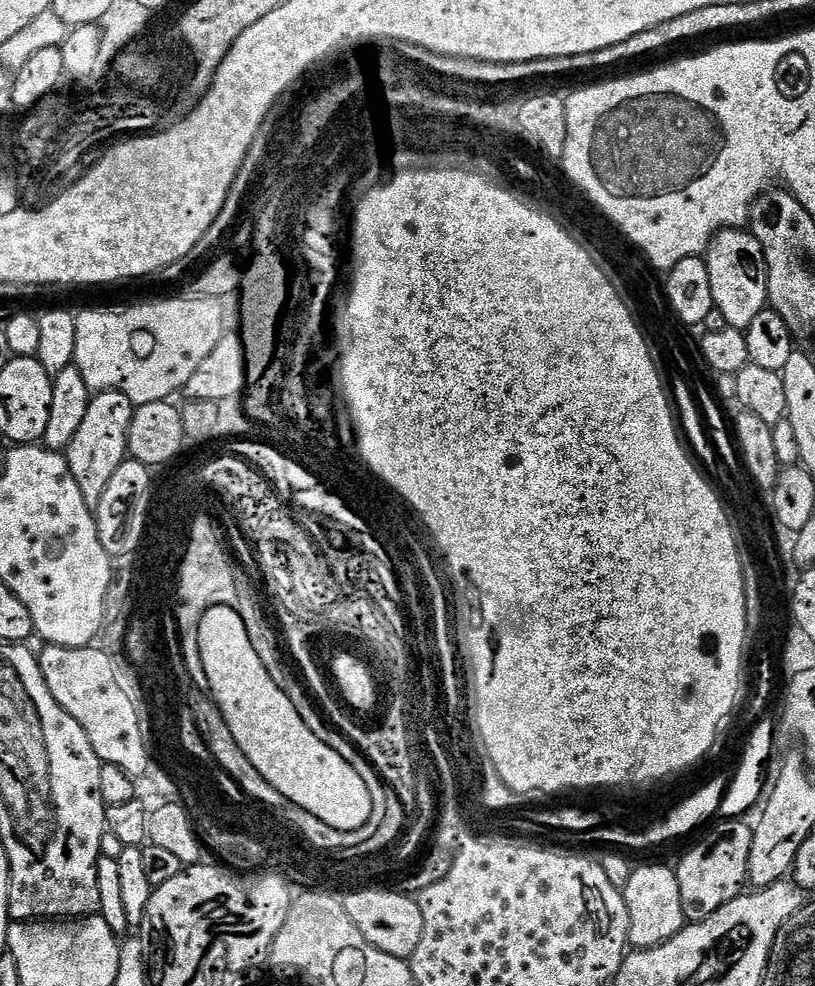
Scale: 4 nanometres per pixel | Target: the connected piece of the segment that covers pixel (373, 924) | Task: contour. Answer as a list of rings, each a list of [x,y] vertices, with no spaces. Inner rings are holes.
[[[387,887],[361,888],[358,892],[347,893],[343,897],[346,914],[362,930],[364,937],[375,948],[400,960],[408,960],[418,950],[422,938],[422,910],[415,899],[403,896],[403,891],[389,890]]]

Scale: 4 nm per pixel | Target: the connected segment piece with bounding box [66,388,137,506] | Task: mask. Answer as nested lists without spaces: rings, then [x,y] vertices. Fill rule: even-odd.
[[[113,388],[93,395],[82,426],[74,434],[74,442],[70,442],[66,450],[70,474],[74,474],[74,482],[78,482],[78,490],[82,490],[82,498],[86,498],[88,504],[94,506],[100,501],[102,493],[112,487],[118,466],[129,459],[128,431],[136,409],[137,405],[132,404],[126,394]]]

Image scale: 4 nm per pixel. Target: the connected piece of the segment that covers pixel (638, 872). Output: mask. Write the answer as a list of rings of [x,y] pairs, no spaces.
[[[664,864],[633,867],[630,882],[626,882],[622,891],[628,911],[628,943],[633,949],[653,948],[684,929],[682,894],[678,894],[678,878],[671,867]]]

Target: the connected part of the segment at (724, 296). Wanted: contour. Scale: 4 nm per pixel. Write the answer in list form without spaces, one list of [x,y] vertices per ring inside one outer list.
[[[743,227],[724,228],[708,243],[706,263],[716,309],[729,328],[746,330],[768,304],[768,267],[758,238]]]

